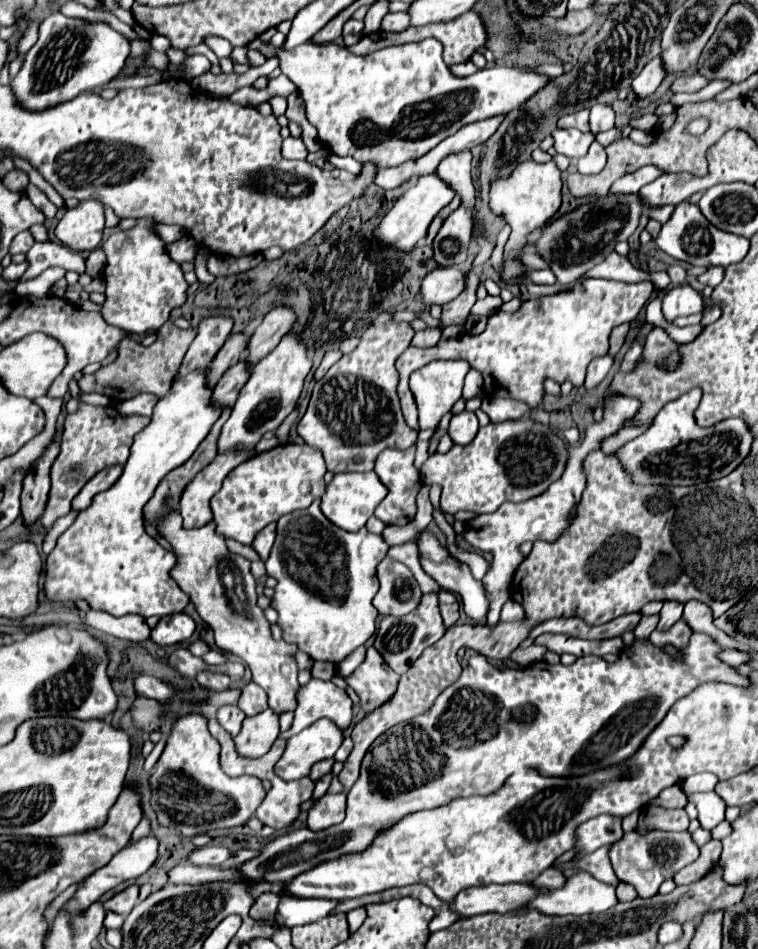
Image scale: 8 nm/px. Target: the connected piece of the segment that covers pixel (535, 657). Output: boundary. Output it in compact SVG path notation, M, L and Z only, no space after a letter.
M532 644L526 648L518 648L514 652L512 652L509 658L515 662L517 662L520 666L526 667L536 663L538 660L541 661L543 659L544 654L546 653L545 646L538 646L536 644Z

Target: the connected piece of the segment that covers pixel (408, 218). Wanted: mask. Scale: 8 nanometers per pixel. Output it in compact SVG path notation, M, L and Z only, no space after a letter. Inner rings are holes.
M434 172L428 174L428 176L420 176L416 186L408 188L402 198L396 200L396 204L392 206L392 210L384 216L384 220L380 222L378 230L376 230L376 236L382 240L382 242L394 242L400 250L408 252L412 250L422 238L427 235L428 227L434 216L454 198L456 194L452 192L452 188L448 184L444 184L444 180L440 180Z

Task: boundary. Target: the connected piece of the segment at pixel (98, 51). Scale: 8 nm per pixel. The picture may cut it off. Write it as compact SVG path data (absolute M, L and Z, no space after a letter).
M52 12L40 24L40 38L24 56L24 66L12 80L18 102L28 110L44 110L96 86L108 84L118 76L130 54L130 40L106 22L86 22Z

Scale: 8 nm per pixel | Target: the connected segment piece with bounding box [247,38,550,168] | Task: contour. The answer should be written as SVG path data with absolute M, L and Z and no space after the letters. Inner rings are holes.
M255 38L250 45L247 46L248 50L259 50L266 59L272 57L280 60L280 70L282 74L286 74L298 88L298 94L300 98L304 100L304 108L306 108L306 118L308 122L316 128L318 132L318 140L328 146L334 154L338 156L352 156L354 160L358 160L360 164L364 162L372 162L376 164L378 168L390 168L390 166L398 166L406 160L414 160L414 158L420 158L424 156L426 152L430 152L434 146L438 146L444 138L452 136L454 132L458 132L464 124L472 124L472 122L478 122L478 120L486 120L490 116L498 116L498 114L508 114L512 108L518 108L520 104L528 102L540 88L544 88L548 82L550 82L550 76L544 76L544 74L538 74L530 68L504 68L504 66L496 66L496 68L488 68L488 78L460 78L460 76L454 76L448 66L444 64L442 60L442 44L434 38L428 38L428 40L422 40L422 42L412 42L412 44L402 44L402 46L390 46L390 48L384 48L384 50L376 50L368 56L354 56L352 52L348 52L344 46L338 46L338 44L300 44L300 48L292 48L292 50L286 50L284 46L272 46L268 42L262 41L260 38Z

